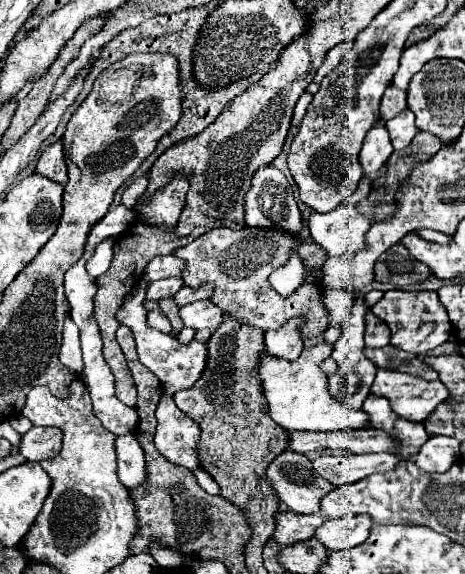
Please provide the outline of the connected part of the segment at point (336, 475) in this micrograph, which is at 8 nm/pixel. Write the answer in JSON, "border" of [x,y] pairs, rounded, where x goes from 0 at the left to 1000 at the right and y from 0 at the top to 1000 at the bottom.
{"border":[[[802,789],[802,793],[686,793],[673,810],[677,821],[708,838],[716,848],[763,841],[798,824],[837,821],[854,810],[845,789]]]}

